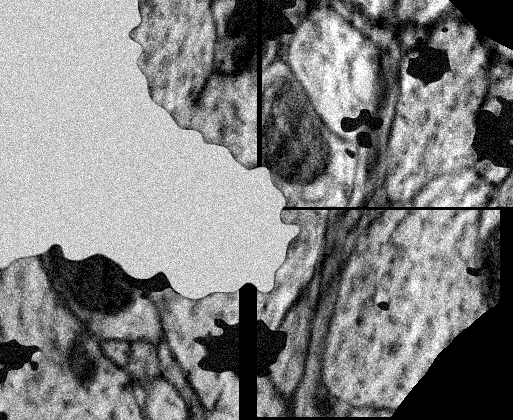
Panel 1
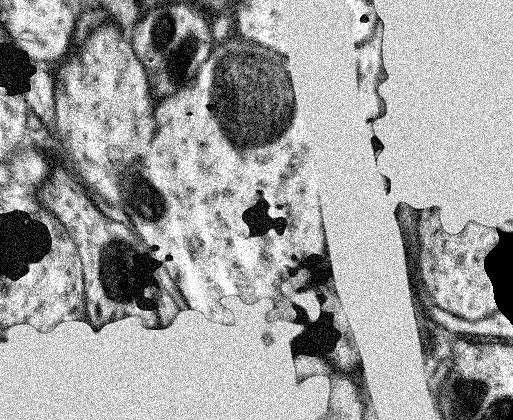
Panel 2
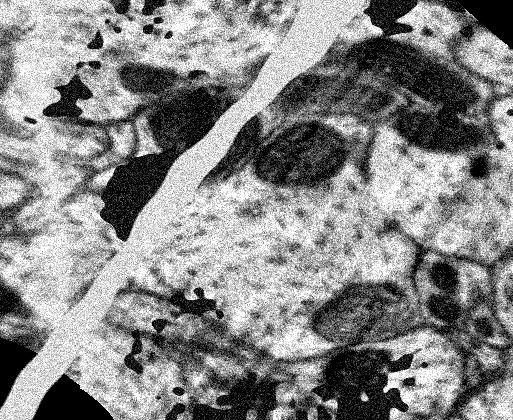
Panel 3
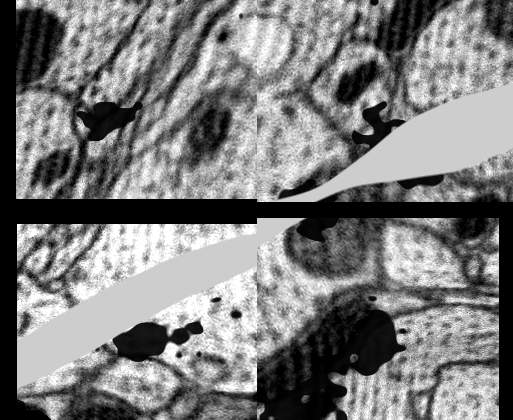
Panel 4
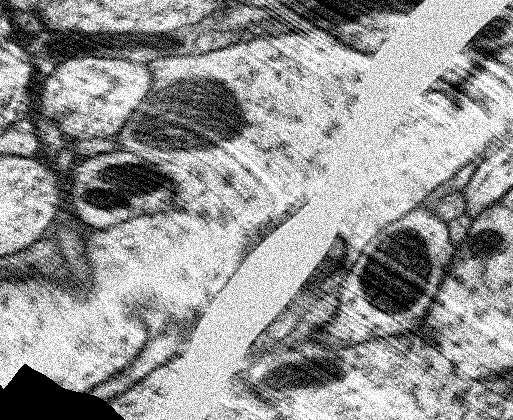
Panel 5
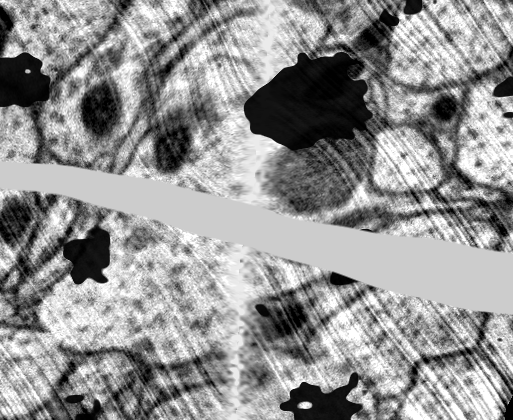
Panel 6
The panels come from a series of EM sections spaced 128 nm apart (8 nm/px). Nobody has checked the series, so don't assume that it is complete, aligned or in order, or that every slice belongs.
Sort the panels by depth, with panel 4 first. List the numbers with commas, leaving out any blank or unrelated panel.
4, 6, 2, 5, 1, 3

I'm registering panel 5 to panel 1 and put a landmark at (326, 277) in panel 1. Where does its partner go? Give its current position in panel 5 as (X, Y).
(291, 21)

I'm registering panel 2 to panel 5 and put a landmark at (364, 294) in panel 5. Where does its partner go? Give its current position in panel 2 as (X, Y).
(112, 234)

